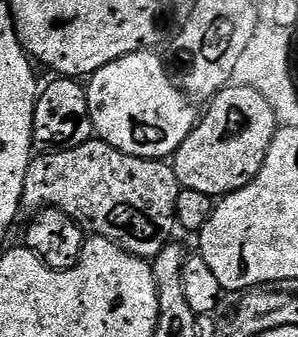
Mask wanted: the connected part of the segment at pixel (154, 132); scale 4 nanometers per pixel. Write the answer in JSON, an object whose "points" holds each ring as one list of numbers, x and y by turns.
{"points":[[152,50,126,54,98,70,87,81,86,91,92,131,110,146,122,150,122,154,130,154,147,160,163,160,176,155,177,150,186,142,186,138,196,127,198,112,195,112,193,101,183,91,176,89,174,81,168,77,162,61]]}

